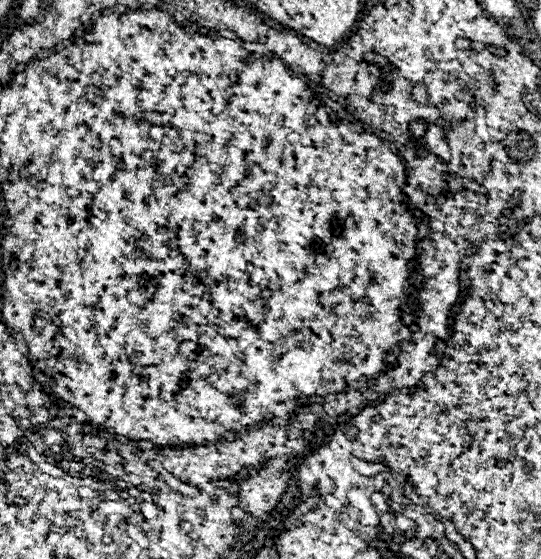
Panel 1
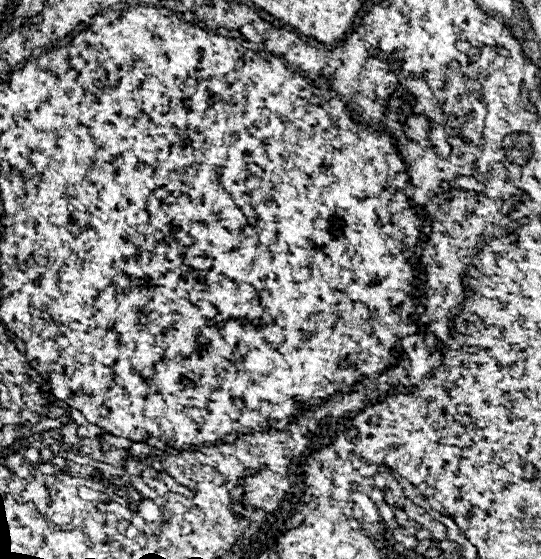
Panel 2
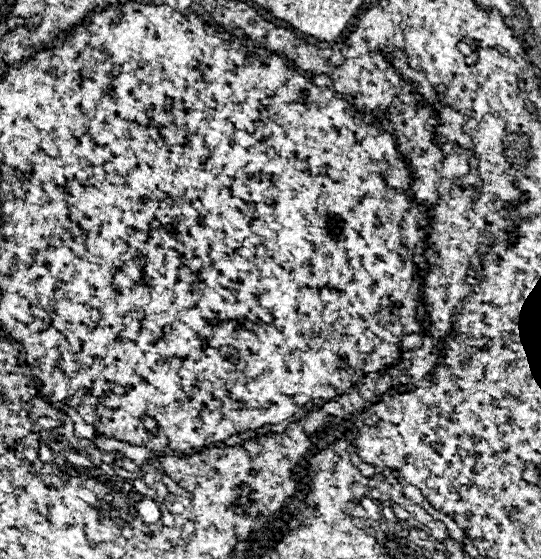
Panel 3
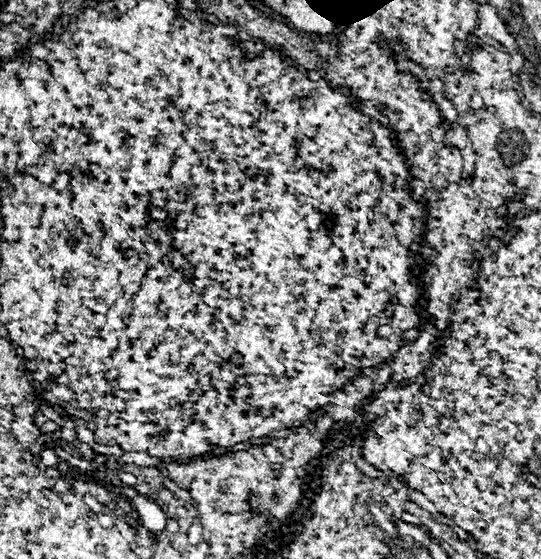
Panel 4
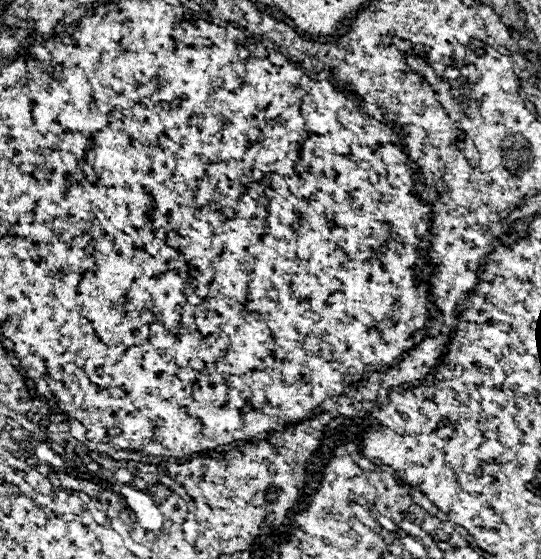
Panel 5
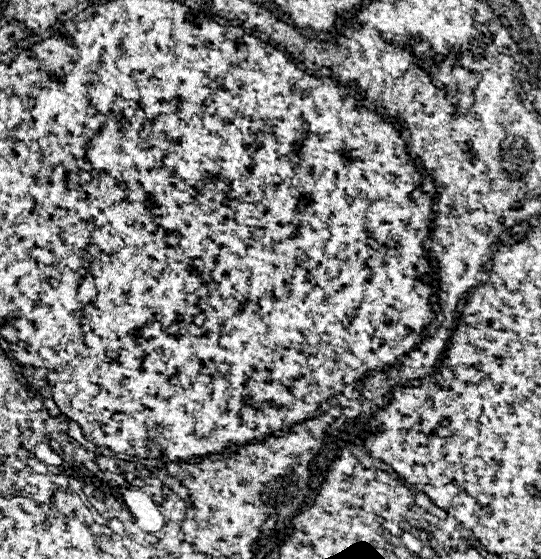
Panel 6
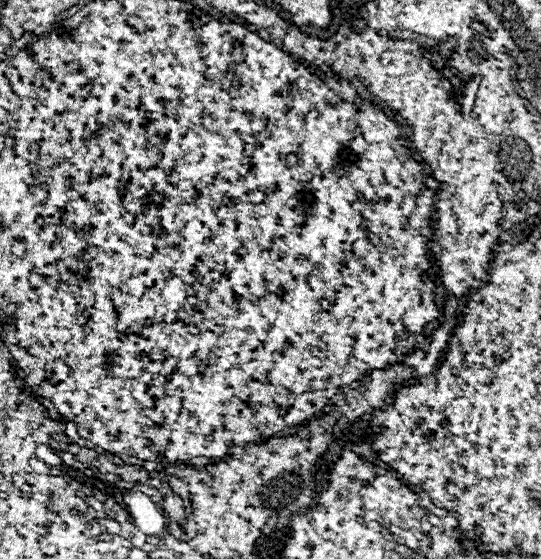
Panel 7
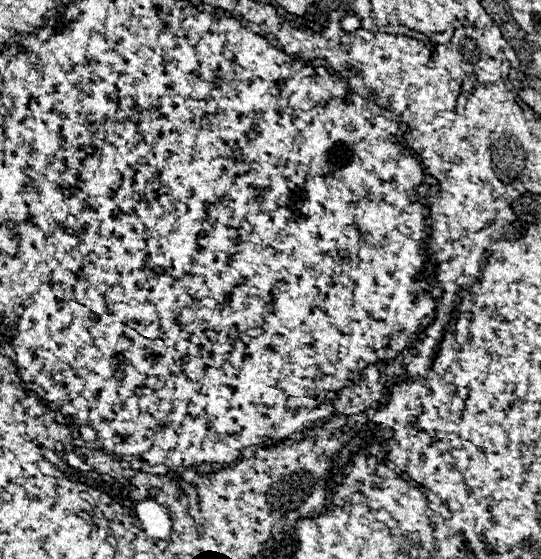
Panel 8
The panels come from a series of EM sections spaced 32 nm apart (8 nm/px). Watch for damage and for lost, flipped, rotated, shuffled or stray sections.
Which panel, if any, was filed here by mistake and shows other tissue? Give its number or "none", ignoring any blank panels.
none

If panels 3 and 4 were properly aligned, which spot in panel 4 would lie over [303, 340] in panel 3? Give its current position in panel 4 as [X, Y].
[299, 336]

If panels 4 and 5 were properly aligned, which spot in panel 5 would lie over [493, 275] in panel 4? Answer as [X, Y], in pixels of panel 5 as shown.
[497, 279]

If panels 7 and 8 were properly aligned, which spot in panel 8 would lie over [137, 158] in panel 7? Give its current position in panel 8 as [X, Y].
[130, 156]

